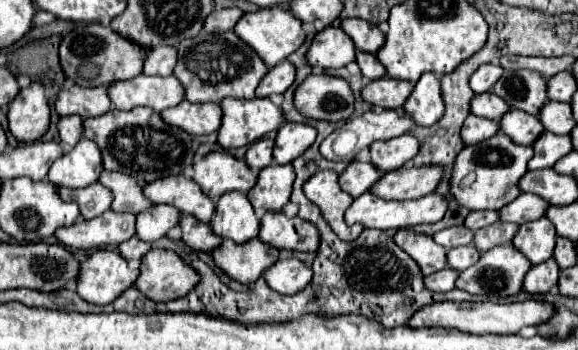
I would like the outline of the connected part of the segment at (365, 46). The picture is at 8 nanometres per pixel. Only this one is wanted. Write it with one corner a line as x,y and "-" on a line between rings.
344,18
340,28
354,40
354,46
362,52
376,52
384,44
384,34
372,22
364,22
362,18

